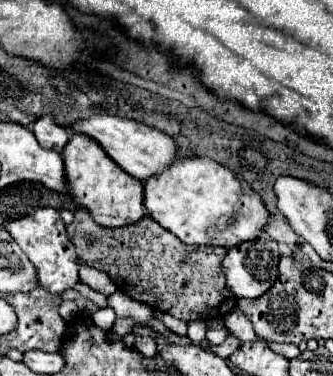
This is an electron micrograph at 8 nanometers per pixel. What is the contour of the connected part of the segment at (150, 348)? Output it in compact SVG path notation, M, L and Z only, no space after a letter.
M137 337L135 339L135 349L141 351L143 355L147 355L147 357L153 357L157 353L157 345L155 345L153 337Z

